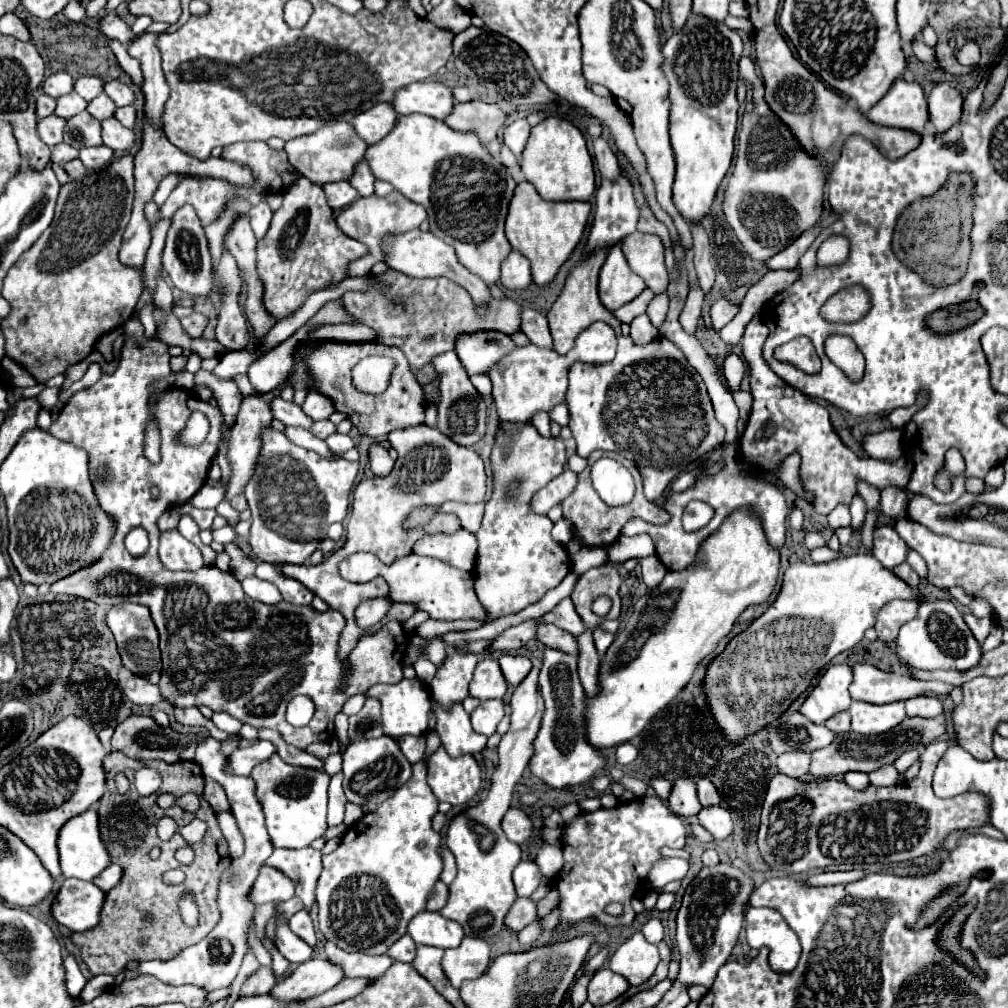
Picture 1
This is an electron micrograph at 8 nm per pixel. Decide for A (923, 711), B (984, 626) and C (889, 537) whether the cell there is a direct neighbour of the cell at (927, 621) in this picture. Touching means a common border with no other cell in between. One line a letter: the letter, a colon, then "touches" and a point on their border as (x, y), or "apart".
A: apart
B: touches (970, 629)
C: apart

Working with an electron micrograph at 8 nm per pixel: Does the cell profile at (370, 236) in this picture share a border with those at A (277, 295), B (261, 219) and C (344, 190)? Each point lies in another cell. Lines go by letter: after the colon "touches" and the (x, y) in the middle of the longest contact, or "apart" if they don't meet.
A: touches (355, 239)
B: apart
C: touches (347, 206)

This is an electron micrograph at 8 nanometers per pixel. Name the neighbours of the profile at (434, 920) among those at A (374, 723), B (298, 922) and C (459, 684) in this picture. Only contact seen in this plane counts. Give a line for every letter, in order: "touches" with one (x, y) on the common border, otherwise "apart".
A: apart
B: apart
C: apart

